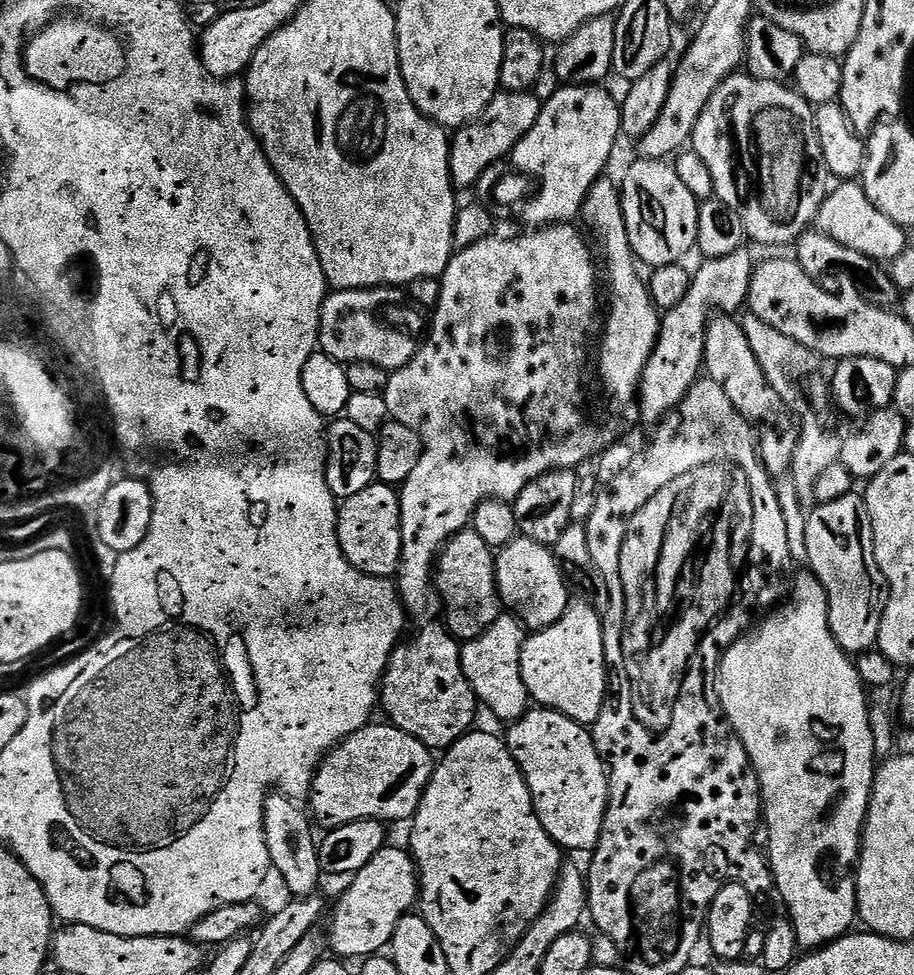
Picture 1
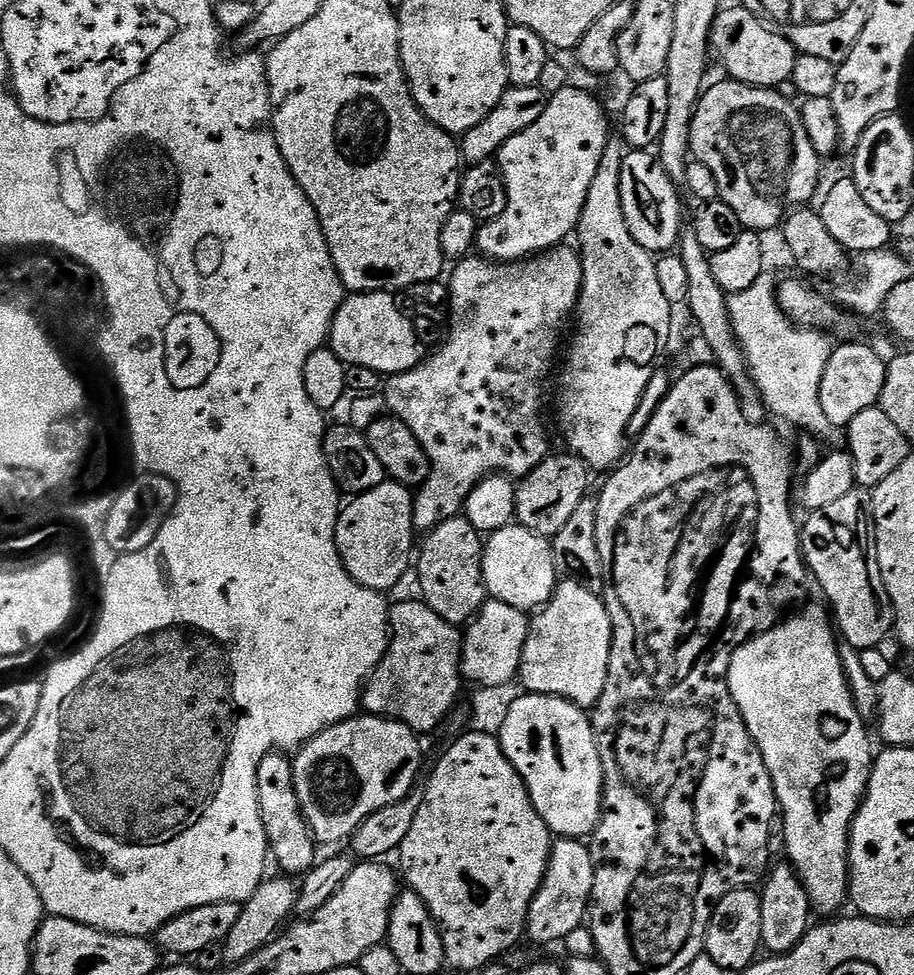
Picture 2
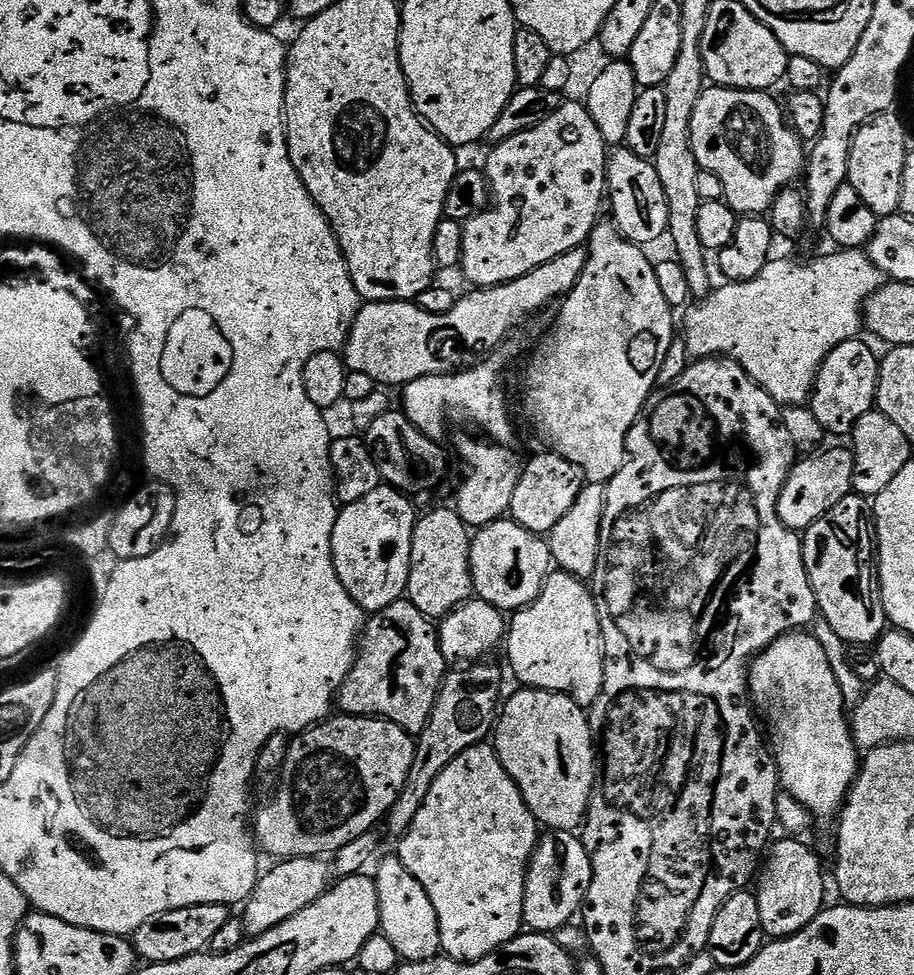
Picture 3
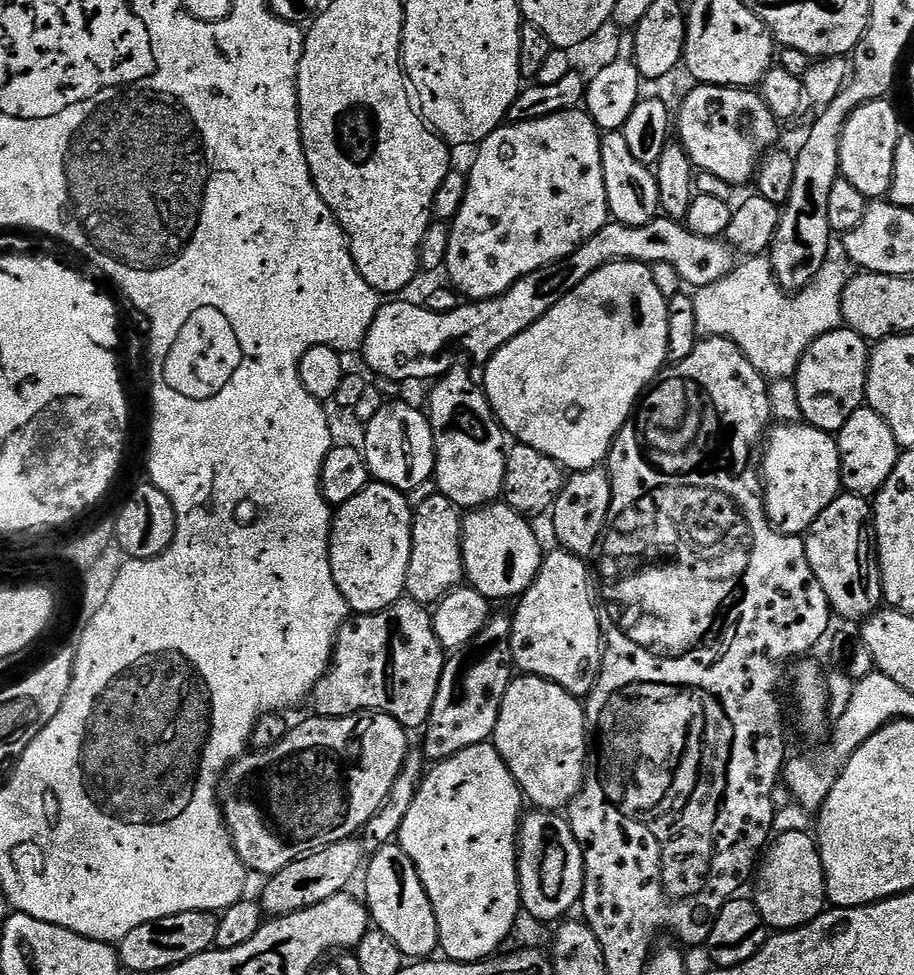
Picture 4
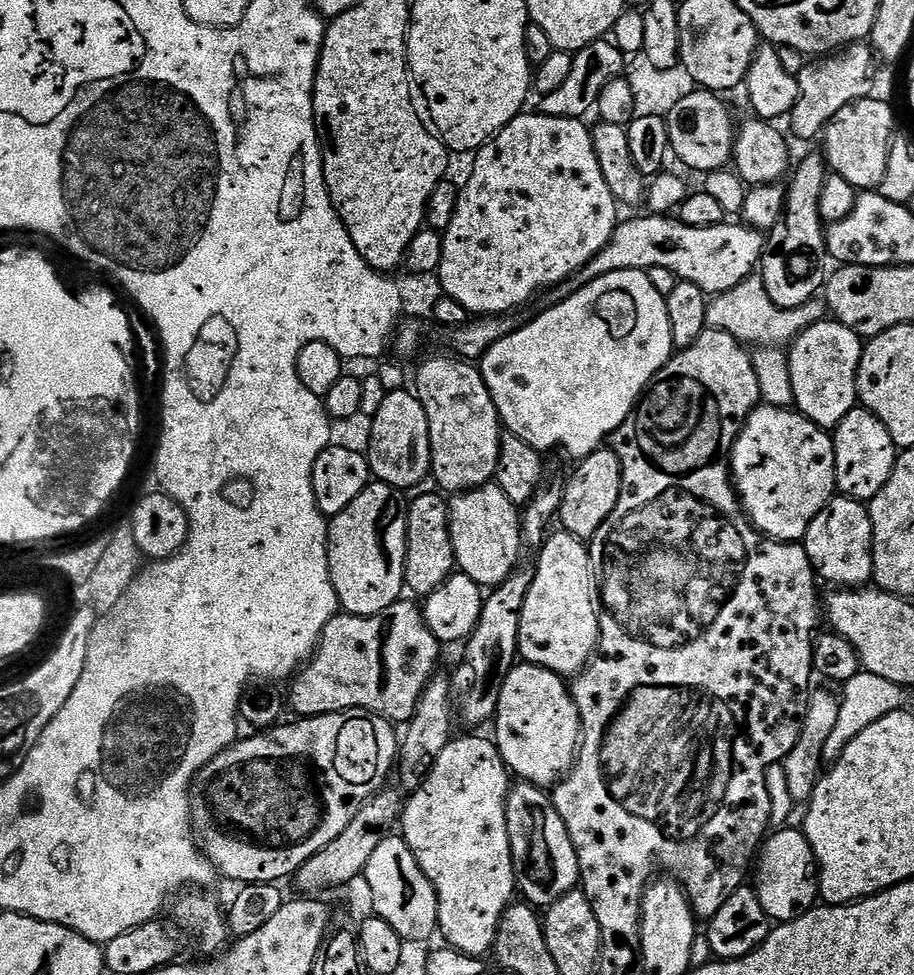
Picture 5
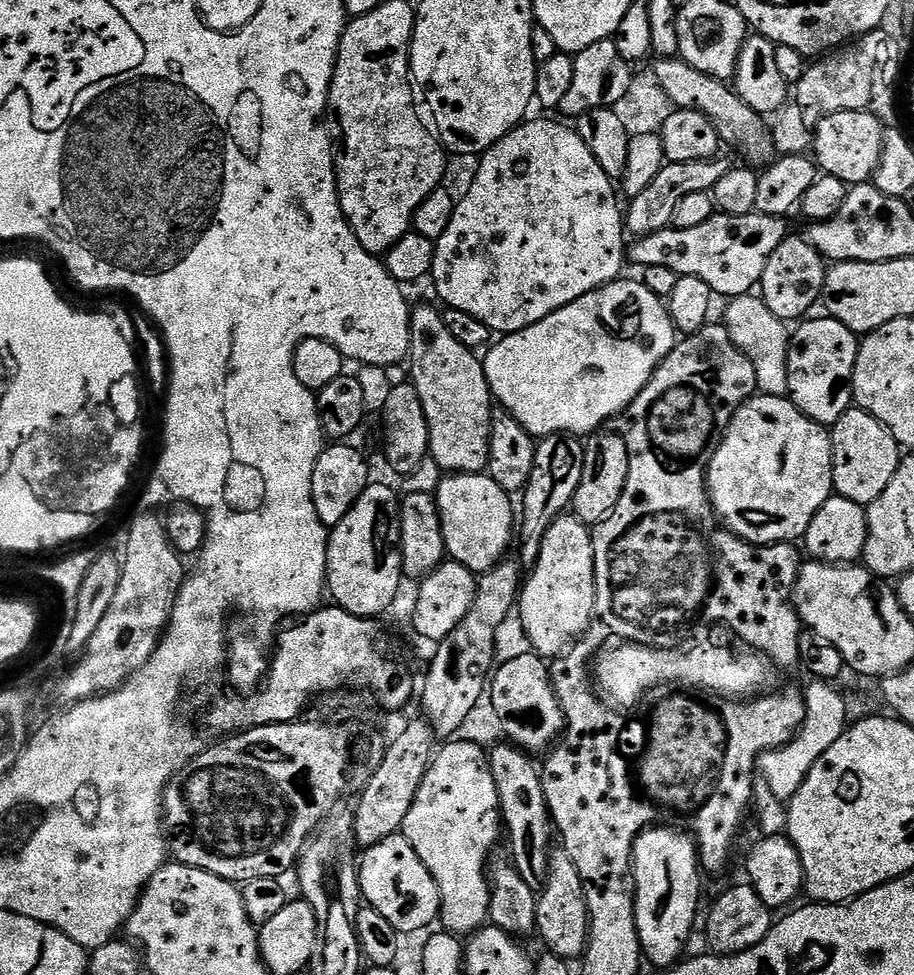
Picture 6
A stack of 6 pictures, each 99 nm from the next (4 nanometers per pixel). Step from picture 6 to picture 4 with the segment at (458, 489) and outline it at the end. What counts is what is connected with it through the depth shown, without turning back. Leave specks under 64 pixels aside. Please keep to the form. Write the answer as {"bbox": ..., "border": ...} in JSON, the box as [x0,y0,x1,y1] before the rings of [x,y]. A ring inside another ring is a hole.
{"bbox":[463,502,540,602],"border":[[[503,502],[471,509],[463,517],[464,575],[489,602],[519,598],[540,573],[540,540],[529,521]]]}

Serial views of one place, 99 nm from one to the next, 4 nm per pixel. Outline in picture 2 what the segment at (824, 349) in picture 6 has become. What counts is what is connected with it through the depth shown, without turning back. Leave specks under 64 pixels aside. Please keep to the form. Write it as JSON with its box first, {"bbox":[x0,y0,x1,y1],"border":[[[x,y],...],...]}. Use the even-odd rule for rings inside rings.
{"bbox":[822,344,888,430],"border":[[[844,344],[833,347],[826,374],[822,374],[822,411],[838,430],[847,429],[848,423],[862,410],[877,407],[886,382],[888,365],[868,344]]]}

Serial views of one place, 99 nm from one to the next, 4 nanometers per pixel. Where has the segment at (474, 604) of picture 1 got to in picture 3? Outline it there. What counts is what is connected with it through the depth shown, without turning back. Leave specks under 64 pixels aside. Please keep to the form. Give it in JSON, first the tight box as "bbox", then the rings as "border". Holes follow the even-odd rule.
{"bbox":[406,507,473,618],"border":[[[455,507],[432,508],[414,526],[406,599],[429,618],[443,618],[473,599],[472,536]]]}

